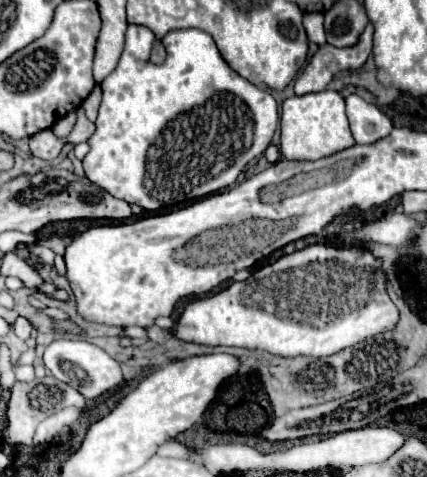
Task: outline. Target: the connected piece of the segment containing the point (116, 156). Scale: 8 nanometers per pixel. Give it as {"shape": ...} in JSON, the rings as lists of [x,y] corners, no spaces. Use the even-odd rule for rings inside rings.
{"shape":[[[136,24],[128,26],[122,58],[116,70],[102,82],[96,132],[90,136],[90,152],[82,160],[84,172],[92,184],[114,198],[138,204],[150,212],[174,208],[228,188],[244,166],[268,148],[278,128],[278,106],[272,94],[236,74],[220,56],[210,34],[198,28],[168,32],[162,38],[166,60],[160,66],[150,62],[152,42],[154,36],[150,28]]]}

